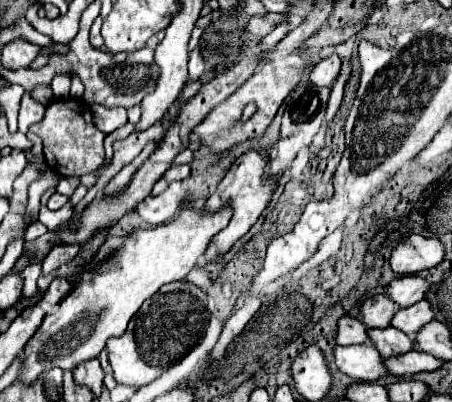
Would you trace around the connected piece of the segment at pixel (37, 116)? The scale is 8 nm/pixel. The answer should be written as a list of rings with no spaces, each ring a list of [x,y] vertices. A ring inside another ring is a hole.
[[[23,94],[21,98],[21,108],[18,113],[18,130],[27,134],[29,126],[41,122],[41,116],[45,114],[45,106],[35,102],[29,94]]]

